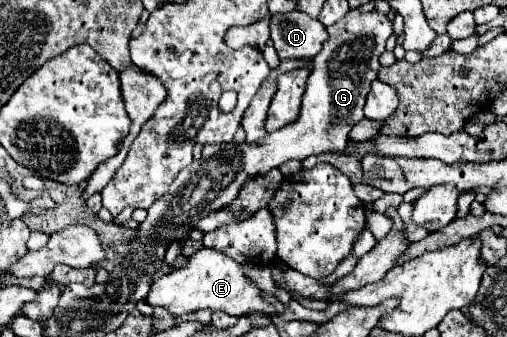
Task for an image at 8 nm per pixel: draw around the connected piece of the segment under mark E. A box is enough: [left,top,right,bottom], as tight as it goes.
[146,247,276,315]

